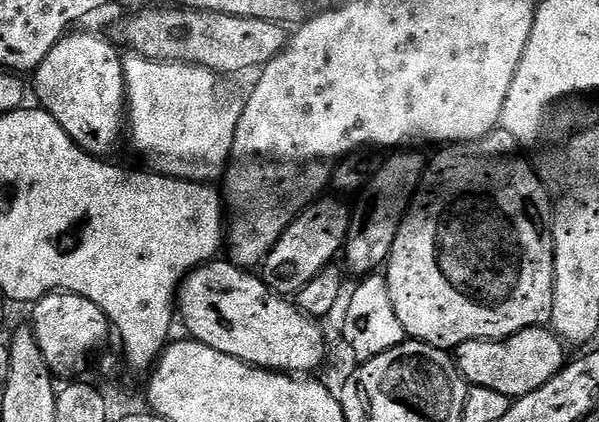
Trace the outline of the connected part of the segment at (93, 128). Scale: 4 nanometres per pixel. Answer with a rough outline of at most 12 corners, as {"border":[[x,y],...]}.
{"border":[[69,30],[34,72],[41,108],[89,155],[126,135],[117,44]]}

